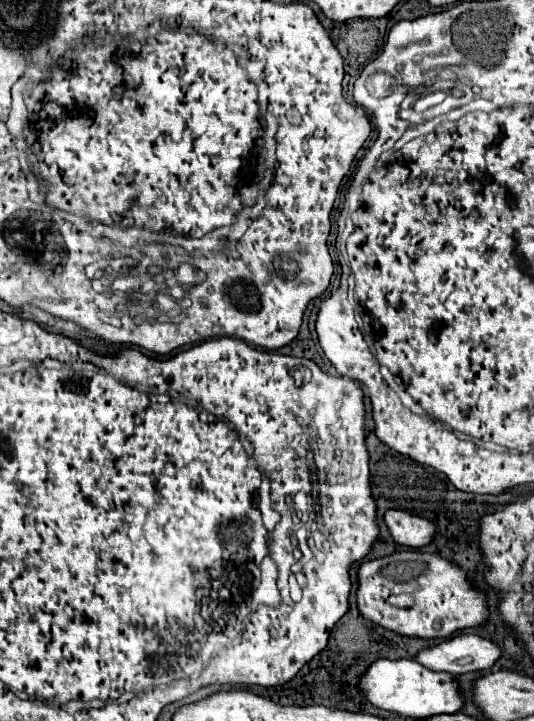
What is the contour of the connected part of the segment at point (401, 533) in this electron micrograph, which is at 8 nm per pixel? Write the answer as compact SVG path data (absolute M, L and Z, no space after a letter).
M390 510L386 512L384 522L390 528L390 534L394 536L394 540L408 548L424 548L436 536L436 524L416 514Z

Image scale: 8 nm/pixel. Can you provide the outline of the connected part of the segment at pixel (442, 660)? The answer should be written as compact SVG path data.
M458 634L434 648L422 650L416 660L436 672L450 672L454 676L466 672L490 670L500 658L498 644L476 636L476 634Z

